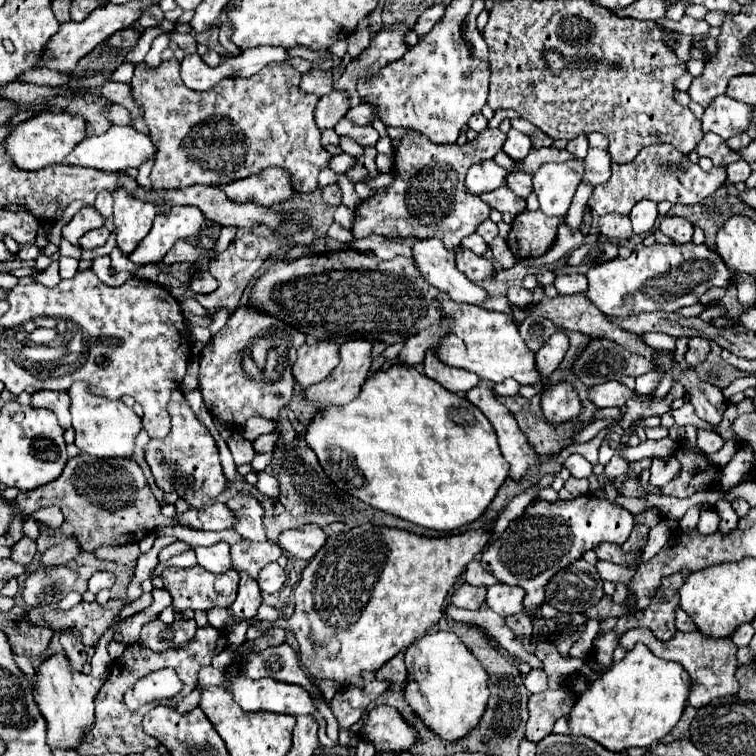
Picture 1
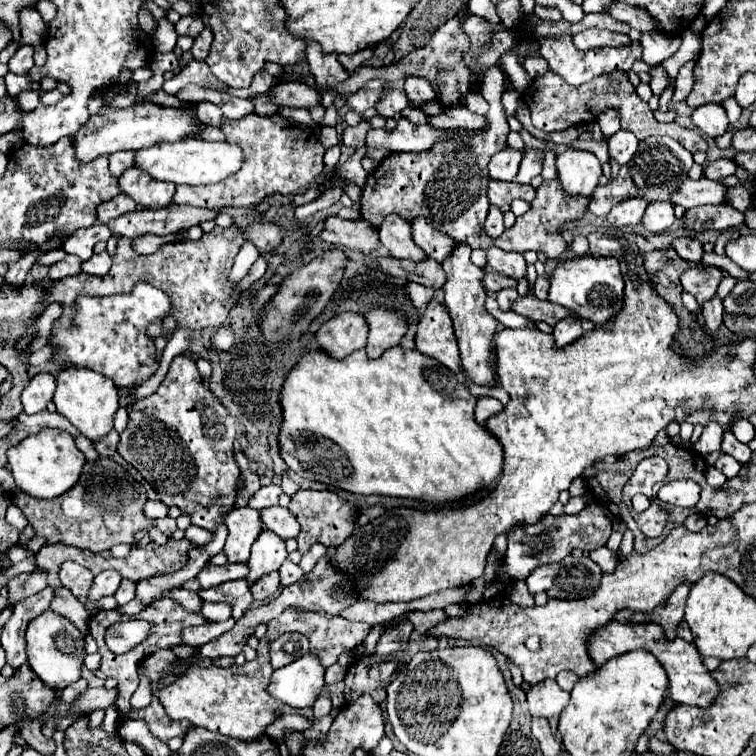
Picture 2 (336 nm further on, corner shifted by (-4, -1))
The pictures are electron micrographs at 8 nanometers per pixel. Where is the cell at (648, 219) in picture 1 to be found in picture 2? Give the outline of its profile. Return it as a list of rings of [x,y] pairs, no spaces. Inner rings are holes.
[[[655,201],[655,203],[647,205],[645,215],[643,215],[643,227],[649,233],[663,233],[673,223],[675,223],[675,215],[673,215],[673,205],[671,203]]]

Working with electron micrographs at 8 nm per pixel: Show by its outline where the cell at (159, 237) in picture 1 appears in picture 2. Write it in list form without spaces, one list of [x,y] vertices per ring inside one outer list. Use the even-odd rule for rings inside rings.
[[[103,251],[103,253],[99,253],[99,255],[93,255],[91,259],[87,259],[87,261],[83,261],[83,271],[85,273],[89,273],[89,275],[95,275],[95,277],[103,277],[107,271],[109,271],[109,267],[111,267],[111,257],[107,255],[107,251]]]

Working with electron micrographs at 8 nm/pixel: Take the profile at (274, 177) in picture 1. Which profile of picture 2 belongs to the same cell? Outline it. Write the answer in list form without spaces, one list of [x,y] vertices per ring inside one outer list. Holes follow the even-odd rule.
[[[167,205],[163,209],[137,209],[133,213],[125,213],[107,223],[113,233],[123,237],[139,237],[145,233],[155,235],[171,235],[191,225],[201,225],[203,221],[215,219],[215,209],[203,207],[187,207],[187,205]]]

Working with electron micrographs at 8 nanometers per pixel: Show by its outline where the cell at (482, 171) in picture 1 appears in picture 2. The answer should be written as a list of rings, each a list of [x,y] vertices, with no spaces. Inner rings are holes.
[[[503,149],[495,153],[489,161],[489,177],[495,181],[515,181],[521,157],[523,153],[513,149]]]

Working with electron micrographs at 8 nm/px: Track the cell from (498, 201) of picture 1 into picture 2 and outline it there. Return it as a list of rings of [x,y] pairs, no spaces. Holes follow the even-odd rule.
[[[489,181],[489,201],[491,205],[503,207],[511,205],[515,199],[531,201],[535,197],[535,189],[531,185],[519,185],[517,181],[503,183],[503,181]]]

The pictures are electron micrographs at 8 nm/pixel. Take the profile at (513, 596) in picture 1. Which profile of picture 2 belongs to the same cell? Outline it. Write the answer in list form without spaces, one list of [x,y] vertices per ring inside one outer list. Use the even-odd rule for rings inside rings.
[[[565,557],[561,563],[541,565],[527,579],[531,595],[545,591],[553,599],[583,599],[599,589],[601,569],[589,557]]]

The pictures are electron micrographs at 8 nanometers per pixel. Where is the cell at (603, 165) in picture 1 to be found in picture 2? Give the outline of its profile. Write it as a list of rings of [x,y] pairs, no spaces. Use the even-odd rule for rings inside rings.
[[[617,131],[609,137],[609,157],[619,165],[625,165],[637,151],[639,139],[631,131]]]

